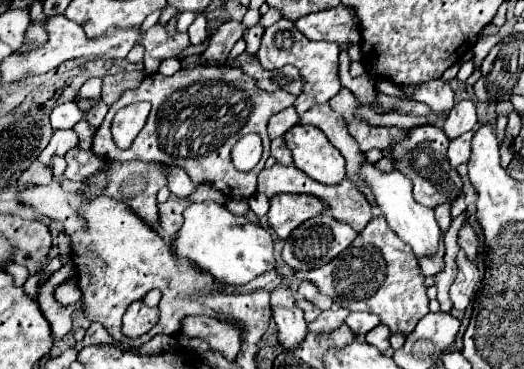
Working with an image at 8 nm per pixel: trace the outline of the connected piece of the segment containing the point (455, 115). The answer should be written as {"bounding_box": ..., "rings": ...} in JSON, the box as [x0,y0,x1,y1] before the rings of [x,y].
{"bounding_box":[444,100,478,138],"rings":[[[462,100],[450,110],[450,114],[446,118],[446,124],[444,124],[444,130],[446,130],[448,138],[456,138],[464,132],[474,130],[476,124],[478,124],[478,120],[476,120],[474,102],[472,100]]]}

